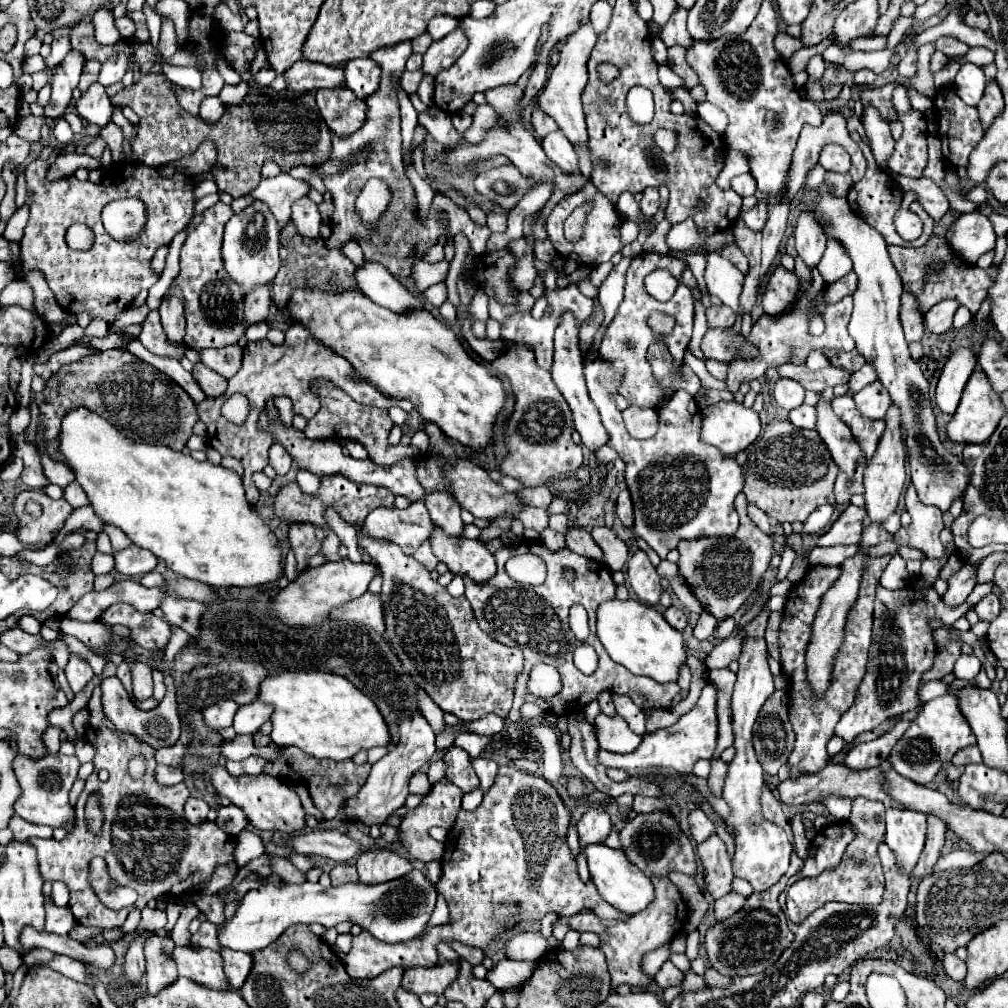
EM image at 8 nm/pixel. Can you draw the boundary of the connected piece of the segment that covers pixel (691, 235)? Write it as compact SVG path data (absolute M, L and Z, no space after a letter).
M686 219L678 225L674 225L666 237L668 241L668 247L670 249L676 249L676 251L684 251L684 249L694 249L698 243L700 243L700 237L698 237L698 231L696 231L696 225L692 219Z

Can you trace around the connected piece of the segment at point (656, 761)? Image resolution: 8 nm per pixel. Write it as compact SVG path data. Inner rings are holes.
M706 685L702 689L698 703L686 715L682 715L674 725L652 731L652 733L644 733L640 747L632 753L618 755L618 753L598 749L598 763L604 765L606 769L624 769L634 777L638 777L638 775L644 777L658 769L676 771L680 775L692 775L694 763L700 759L710 759L712 751L716 747L716 711L714 711L714 707L716 707L716 691L712 685Z

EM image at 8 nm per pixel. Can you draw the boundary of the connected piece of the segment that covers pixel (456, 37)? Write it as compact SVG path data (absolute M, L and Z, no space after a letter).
M456 27L444 39L434 41L430 49L424 53L424 73L436 75L436 71L450 67L458 55L462 55L468 47L468 37L462 27Z

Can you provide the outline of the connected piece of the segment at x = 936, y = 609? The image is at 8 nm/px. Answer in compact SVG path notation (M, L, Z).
M912 581L910 587L902 587L896 591L876 587L876 603L874 603L874 627L872 627L872 647L868 657L868 669L864 679L856 689L856 701L842 715L836 725L836 735L844 737L848 743L854 741L860 733L876 729L890 715L906 713L918 707L916 687L922 679L922 673L928 671L936 657L934 629L928 625L932 619L954 623L960 619L970 605L976 605L984 595L994 589L994 581L976 585L972 595L962 607L944 607L934 587L924 587L924 581Z

